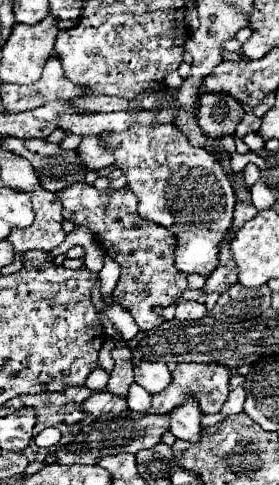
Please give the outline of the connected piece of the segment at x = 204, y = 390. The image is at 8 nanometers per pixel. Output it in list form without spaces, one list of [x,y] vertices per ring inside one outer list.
[[[178,364],[172,372],[172,382],[162,392],[152,396],[152,404],[146,414],[168,414],[172,408],[178,408],[186,396],[194,396],[194,400],[198,400],[202,414],[216,414],[228,398],[228,382],[230,370],[222,368],[222,364]]]

